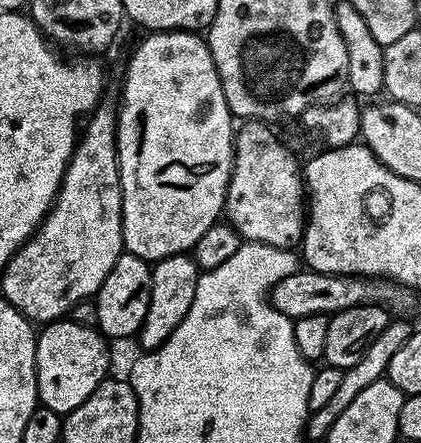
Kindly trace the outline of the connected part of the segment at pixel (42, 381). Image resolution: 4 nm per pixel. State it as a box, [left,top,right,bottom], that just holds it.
[37,318,110,414]

